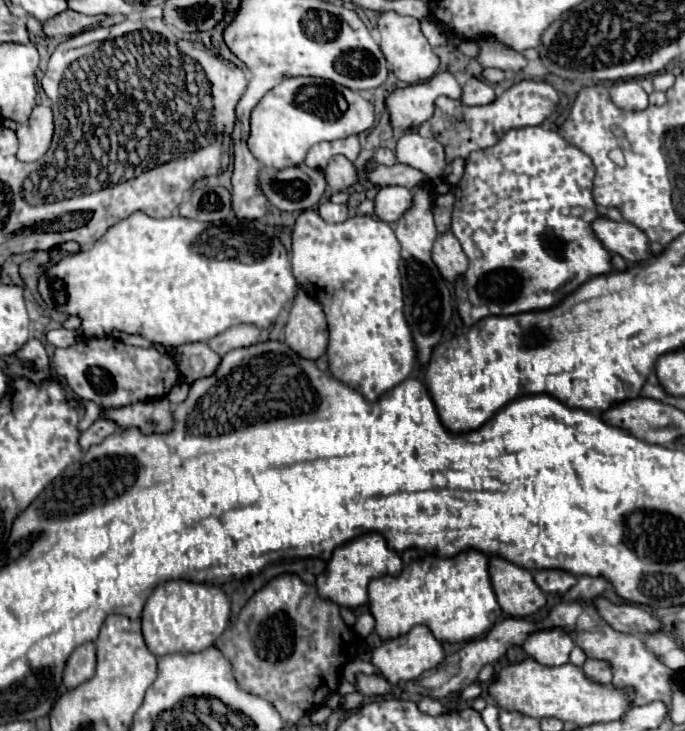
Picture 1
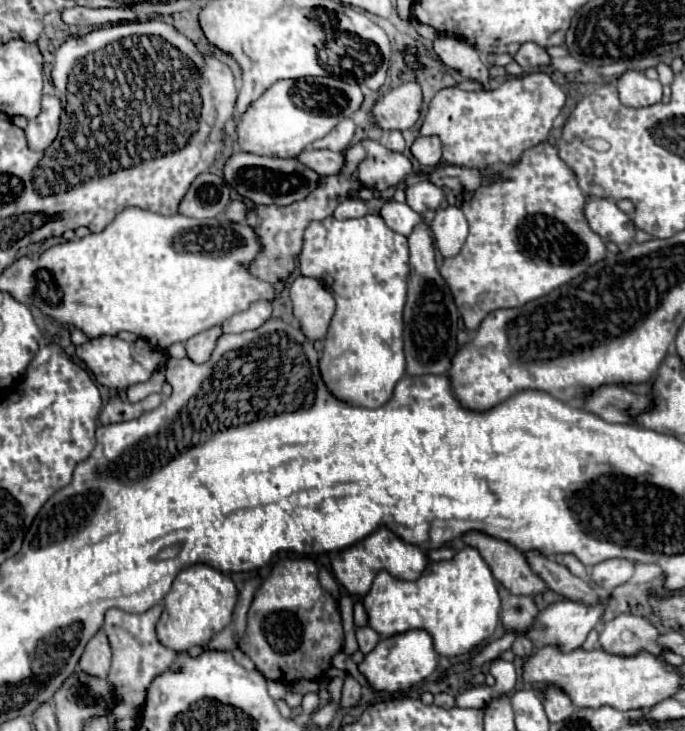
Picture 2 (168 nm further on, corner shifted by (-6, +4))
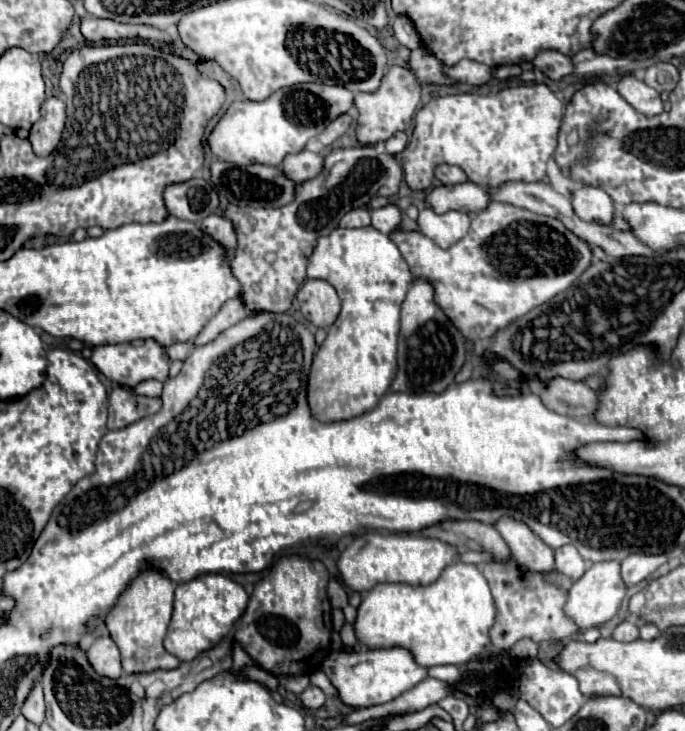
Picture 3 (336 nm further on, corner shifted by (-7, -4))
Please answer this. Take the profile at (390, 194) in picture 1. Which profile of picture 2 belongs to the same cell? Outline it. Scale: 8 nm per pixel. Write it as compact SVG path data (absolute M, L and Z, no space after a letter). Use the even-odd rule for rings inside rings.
M429 180L417 182L413 186L409 186L405 190L407 194L407 204L415 210L415 212L427 212L427 210L437 210L441 206L441 202L447 196L447 188L445 186L437 186Z

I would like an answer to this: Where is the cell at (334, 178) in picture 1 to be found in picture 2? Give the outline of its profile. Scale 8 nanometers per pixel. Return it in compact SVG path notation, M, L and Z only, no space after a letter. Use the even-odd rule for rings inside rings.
M307 148L297 156L299 162L303 162L307 168L311 168L313 172L317 172L319 176L331 176L331 174L339 174L343 164L345 164L345 156L341 152L333 152L333 150L315 150L315 148Z

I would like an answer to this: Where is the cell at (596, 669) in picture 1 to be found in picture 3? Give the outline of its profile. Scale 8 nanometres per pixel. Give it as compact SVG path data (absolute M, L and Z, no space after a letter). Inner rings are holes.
M624 620L624 622L620 622L620 624L614 628L612 638L614 638L614 640L620 640L620 642L632 642L632 640L638 638L638 626L636 626L634 622Z

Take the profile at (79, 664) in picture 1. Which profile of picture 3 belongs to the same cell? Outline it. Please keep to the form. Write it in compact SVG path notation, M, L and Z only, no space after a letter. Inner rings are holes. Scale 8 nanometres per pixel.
M110 636L96 638L86 654L88 654L88 662L92 664L92 668L100 676L106 676L106 678L120 678L122 676L120 652Z

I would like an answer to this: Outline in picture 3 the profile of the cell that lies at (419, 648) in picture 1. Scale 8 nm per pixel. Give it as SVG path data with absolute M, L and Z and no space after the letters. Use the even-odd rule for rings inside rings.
M378 648L362 652L330 652L322 662L322 672L338 690L338 698L354 708L368 708L392 702L396 696L408 692L428 678L428 668L420 666L406 648Z

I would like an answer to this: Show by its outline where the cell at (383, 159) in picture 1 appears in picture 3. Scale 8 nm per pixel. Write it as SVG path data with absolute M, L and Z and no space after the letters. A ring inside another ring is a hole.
M398 132L390 140L386 140L386 152L392 156L400 154L406 148L406 144L408 144L408 136L404 132Z

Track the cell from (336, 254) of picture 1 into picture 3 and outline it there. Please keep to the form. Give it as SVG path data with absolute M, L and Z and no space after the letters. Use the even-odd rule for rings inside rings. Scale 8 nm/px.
M368 226L368 228L354 228L354 230L336 228L328 236L320 236L312 256L308 258L308 278L320 278L330 282L342 300L340 316L328 328L328 336L324 344L318 348L310 370L308 404L312 414L322 422L350 420L368 412L368 408L376 408L376 404L380 402L380 396L384 396L390 390L390 384L396 378L400 306L412 282L412 272L406 260L402 258L400 250L392 242L392 238L388 234L378 232L374 226Z

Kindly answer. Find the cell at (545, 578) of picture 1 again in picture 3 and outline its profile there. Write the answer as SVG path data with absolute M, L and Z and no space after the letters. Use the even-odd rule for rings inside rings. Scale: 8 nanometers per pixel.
M562 546L556 550L556 570L572 580L578 580L586 572L588 564L582 560L574 546Z

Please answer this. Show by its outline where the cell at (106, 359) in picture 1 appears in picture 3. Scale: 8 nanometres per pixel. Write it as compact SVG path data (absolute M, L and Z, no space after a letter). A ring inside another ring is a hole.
M146 340L142 346L132 346L132 344L102 344L92 350L90 362L112 382L134 388L136 384L144 380L160 380L164 382L168 378L168 358L164 354L164 348L154 342Z

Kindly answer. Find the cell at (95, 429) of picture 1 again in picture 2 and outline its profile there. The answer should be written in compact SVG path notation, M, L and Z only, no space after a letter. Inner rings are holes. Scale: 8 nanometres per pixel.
M115 394L107 402L107 406L101 410L99 422L101 424L113 424L113 422L125 422L125 420L131 420L131 418L139 418L143 412L149 412L149 410L157 408L161 404L161 400L163 400L161 394L151 394L145 400L135 402L131 406L131 402L127 402L123 398L123 394Z

